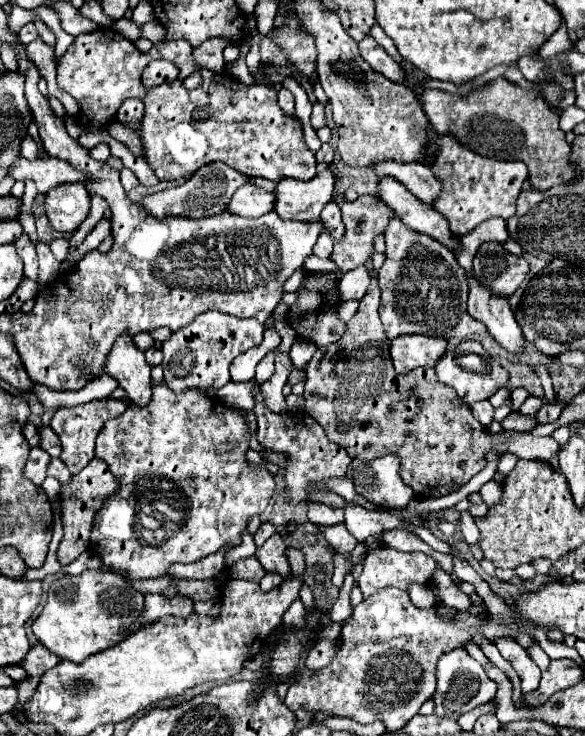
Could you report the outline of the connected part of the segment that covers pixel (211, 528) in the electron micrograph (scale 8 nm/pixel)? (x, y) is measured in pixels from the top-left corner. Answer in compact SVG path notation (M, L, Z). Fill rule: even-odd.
M167 384L153 386L153 400L147 408L131 404L123 416L109 420L97 436L95 456L107 462L121 486L99 510L91 532L91 550L107 568L131 580L147 580L163 576L175 562L191 564L223 546L239 546L247 522L263 514L275 488L275 480L265 468L249 468L245 460L249 436L241 412L221 400L211 400L195 390L175 394Z

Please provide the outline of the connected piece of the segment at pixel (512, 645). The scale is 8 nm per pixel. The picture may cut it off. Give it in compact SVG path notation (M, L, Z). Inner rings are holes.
M497 639L495 645L501 655L515 668L515 672L521 678L521 694L537 690L541 670L537 664L529 658L529 654L517 642L511 639Z

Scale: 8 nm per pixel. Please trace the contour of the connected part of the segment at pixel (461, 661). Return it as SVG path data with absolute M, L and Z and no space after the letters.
M463 648L439 658L439 664L437 664L437 690L435 690L435 696L433 696L437 716L457 720L461 714L473 710L475 706L493 700L495 694L497 694L497 684L487 678L481 664L477 660L473 660Z

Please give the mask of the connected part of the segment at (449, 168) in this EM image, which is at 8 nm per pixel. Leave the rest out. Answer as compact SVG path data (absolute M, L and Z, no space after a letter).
M441 134L437 136L435 142L439 146L439 154L435 156L431 170L435 178L441 182L441 192L431 206L433 210L437 210L447 218L451 232L455 232L457 236L465 236L489 218L495 218L495 216L511 218L515 214L517 196L521 192L523 182L529 176L529 170L521 160L505 162L505 160L483 158L467 150L451 134Z

